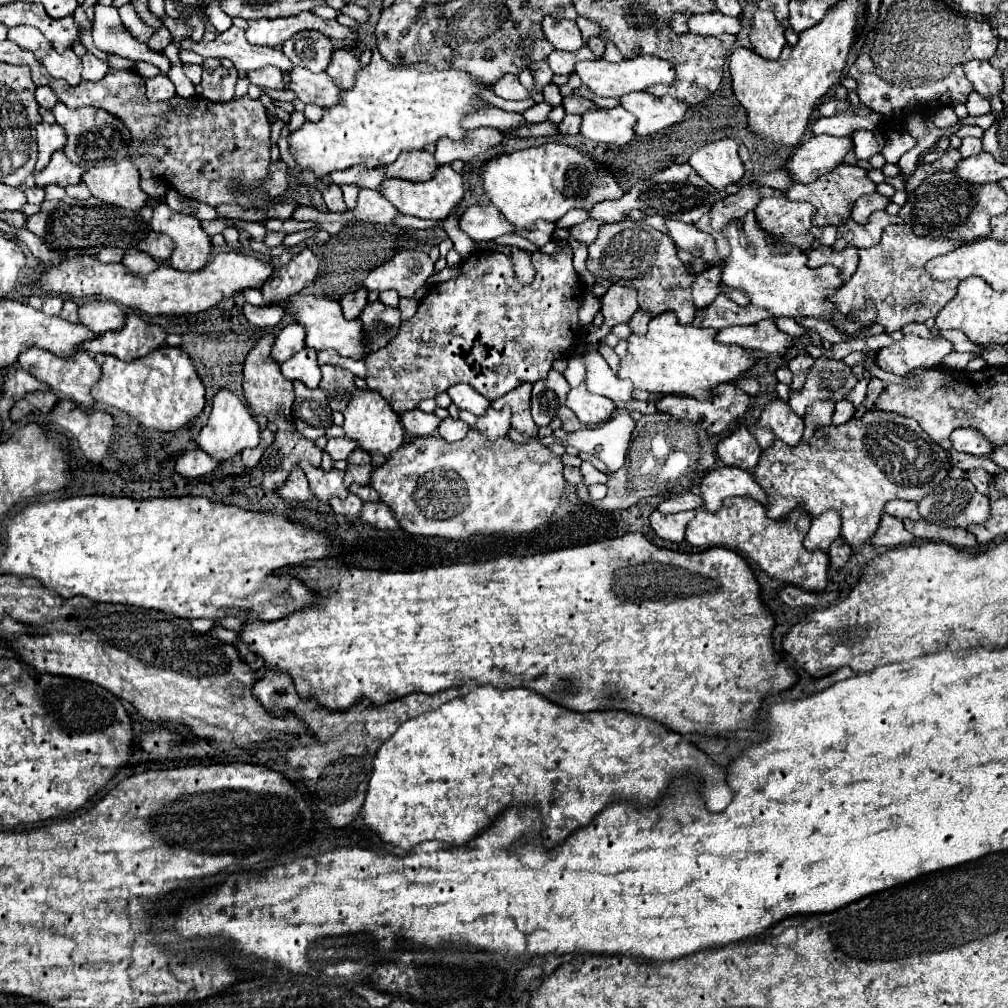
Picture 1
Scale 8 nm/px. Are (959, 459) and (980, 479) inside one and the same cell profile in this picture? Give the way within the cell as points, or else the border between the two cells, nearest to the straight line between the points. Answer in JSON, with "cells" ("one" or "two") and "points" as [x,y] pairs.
{"cells":"two","points":[[966,472],[971,471],[972,469],[982,468],[984,469],[984,471],[987,471],[989,473],[990,477]]}

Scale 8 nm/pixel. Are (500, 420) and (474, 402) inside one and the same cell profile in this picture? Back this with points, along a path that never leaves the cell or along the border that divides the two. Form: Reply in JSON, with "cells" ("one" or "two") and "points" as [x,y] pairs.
{"cells":"two","points":[[459,410],[466,410],[470,413],[473,413],[474,415],[480,416],[483,415],[491,406]]}

